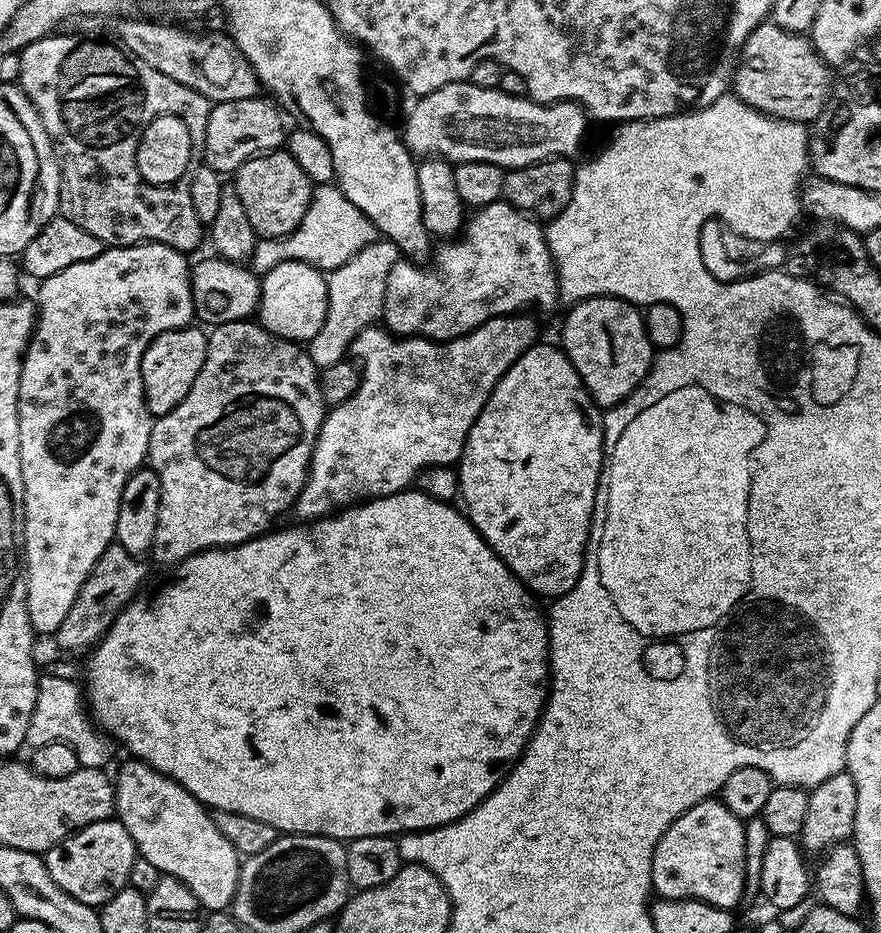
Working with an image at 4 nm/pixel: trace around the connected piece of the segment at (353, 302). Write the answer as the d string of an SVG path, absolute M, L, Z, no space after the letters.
M380 238L368 244L363 250L327 277L327 318L321 330L308 342L309 356L317 369L323 370L345 359L352 342L362 330L375 325L383 315L386 281L390 270L400 259L394 243Z

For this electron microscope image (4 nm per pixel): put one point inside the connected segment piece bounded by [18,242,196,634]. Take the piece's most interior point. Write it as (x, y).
(83, 426)

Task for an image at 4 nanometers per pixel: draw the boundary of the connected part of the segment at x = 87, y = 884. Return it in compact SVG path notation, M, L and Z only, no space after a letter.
M113 818L94 822L72 833L49 852L43 853L43 858L50 870L50 878L54 878L54 882L58 882L66 894L78 898L78 902L99 906L126 887L130 878L130 866L134 866L137 855L136 844L130 838L126 826Z

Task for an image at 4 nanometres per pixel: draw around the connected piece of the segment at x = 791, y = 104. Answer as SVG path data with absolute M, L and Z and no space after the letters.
M765 22L749 34L741 48L740 58L736 62L736 73L732 75L732 88L734 95L754 110L764 112L775 120L789 120L808 126L818 118L818 114L822 114L833 91L834 80L832 84L832 76L828 72L831 72L829 65L816 53L807 35L788 32L782 26Z

